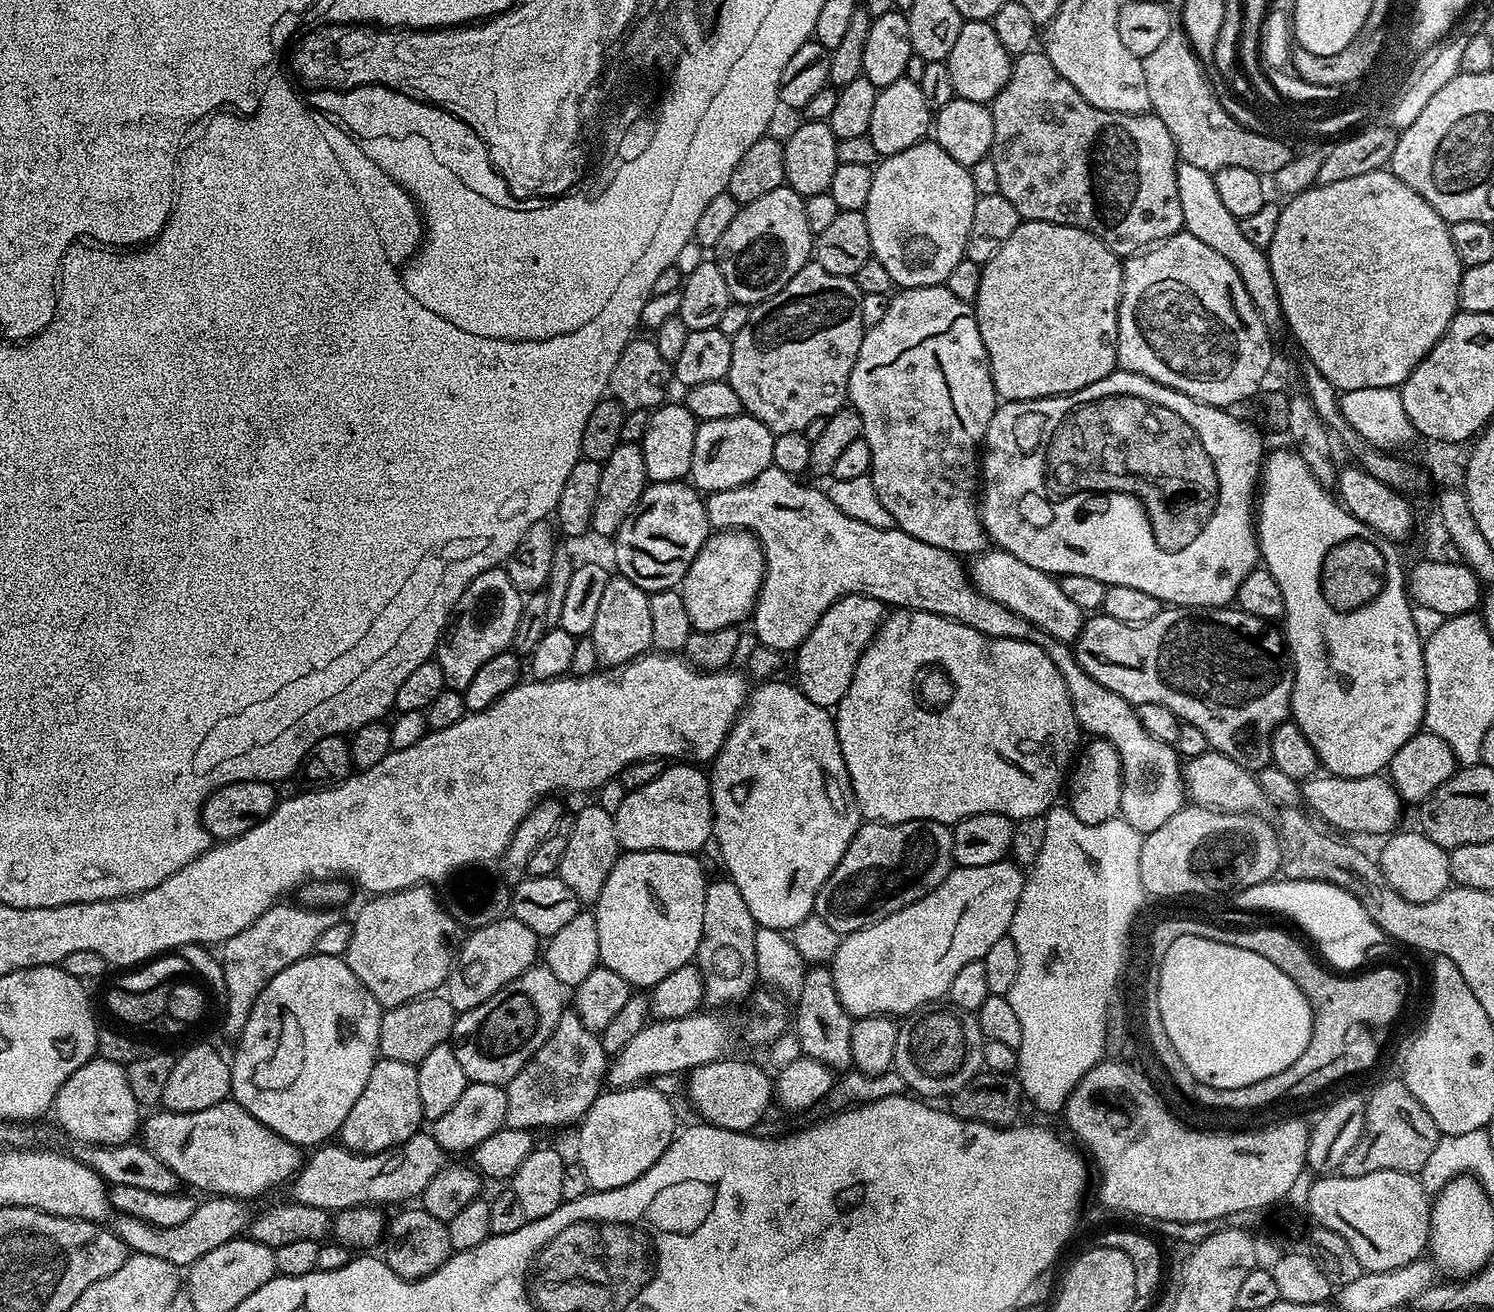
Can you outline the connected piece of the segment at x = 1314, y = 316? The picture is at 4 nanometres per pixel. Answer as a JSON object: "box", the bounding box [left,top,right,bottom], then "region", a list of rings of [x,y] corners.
{"box":[1267,170,1462,393],"region":[[[1390,170],[1358,174],[1358,178],[1345,178],[1342,182],[1316,184],[1306,191],[1291,197],[1280,209],[1278,231],[1274,234],[1274,242],[1267,248],[1268,261],[1274,270],[1274,282],[1278,286],[1280,309],[1284,311],[1284,324],[1292,331],[1294,339],[1300,343],[1300,348],[1307,360],[1314,362],[1318,370],[1341,393],[1363,388],[1399,388],[1404,380],[1430,354],[1433,346],[1444,337],[1444,332],[1450,326],[1452,317],[1458,311],[1456,299],[1462,265],[1458,258],[1458,250],[1454,250],[1454,242],[1450,242],[1448,221],[1443,220],[1406,182],[1402,182]]]}

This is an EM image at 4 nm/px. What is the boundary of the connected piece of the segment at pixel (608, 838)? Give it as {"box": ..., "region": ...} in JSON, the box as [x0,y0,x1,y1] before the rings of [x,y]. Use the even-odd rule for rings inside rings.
{"box":[558,802,622,906],"region":[[[592,802],[589,808],[577,811],[575,818],[574,830],[570,830],[570,842],[566,842],[566,854],[562,854],[558,875],[566,886],[570,886],[570,890],[574,890],[581,905],[592,906],[598,894],[602,894],[602,886],[606,886],[606,878],[610,878],[610,870],[614,870],[616,859],[622,854],[616,833],[616,817],[602,810],[599,803]]]}

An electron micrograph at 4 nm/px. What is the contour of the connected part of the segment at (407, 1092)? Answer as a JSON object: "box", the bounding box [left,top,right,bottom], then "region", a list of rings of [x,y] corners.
{"box":[338,1059,422,1156],"region":[[[377,1059],[374,1070],[366,1082],[366,1090],[358,1094],[358,1102],[346,1114],[346,1122],[340,1127],[338,1140],[343,1147],[361,1156],[385,1152],[406,1142],[421,1131],[422,1098],[418,1096],[418,1074],[415,1064]]]}

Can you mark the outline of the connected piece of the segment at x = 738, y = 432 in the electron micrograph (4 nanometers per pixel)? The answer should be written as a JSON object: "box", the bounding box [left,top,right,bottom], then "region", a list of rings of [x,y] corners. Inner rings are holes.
{"box":[691,414,776,494],"region":[[[747,414],[718,418],[715,422],[699,421],[694,434],[691,483],[704,494],[742,486],[758,478],[762,470],[773,467],[775,441],[776,437],[765,424]]]}

